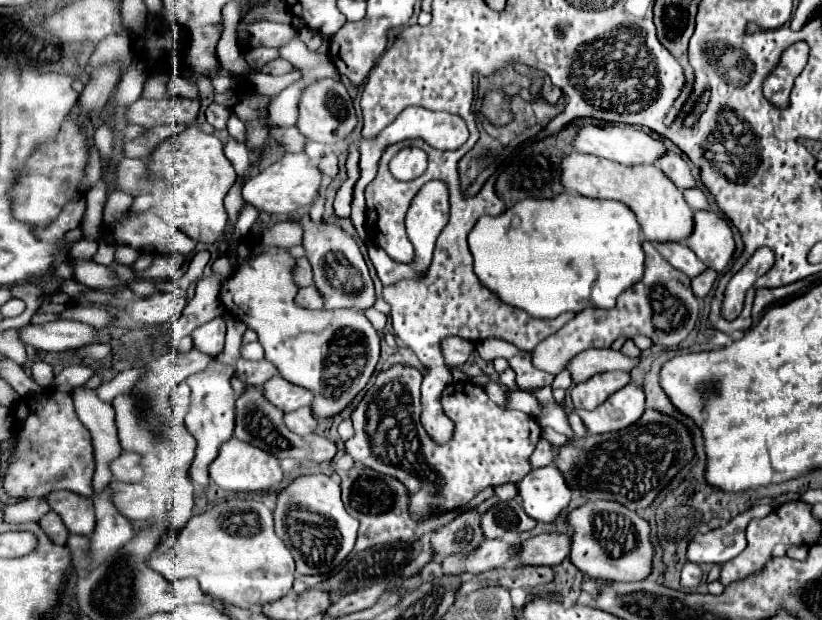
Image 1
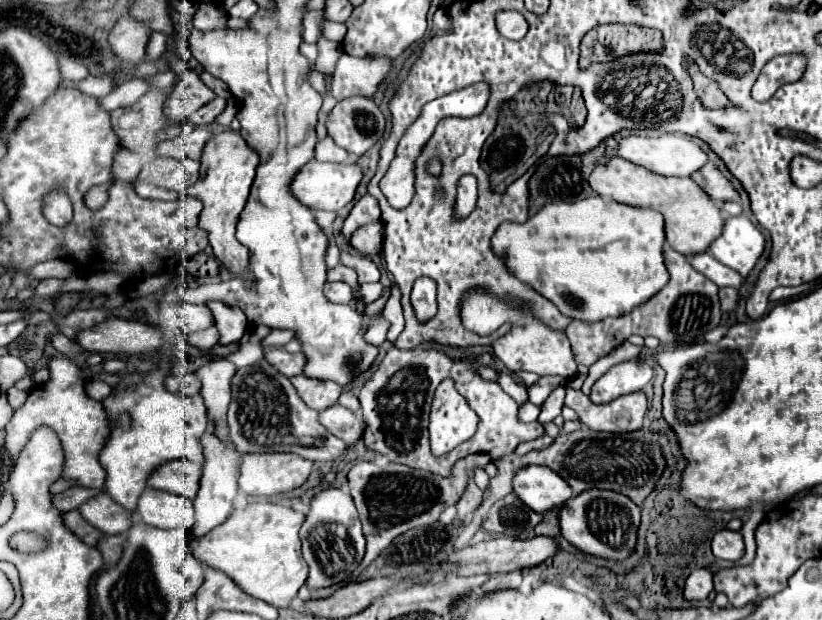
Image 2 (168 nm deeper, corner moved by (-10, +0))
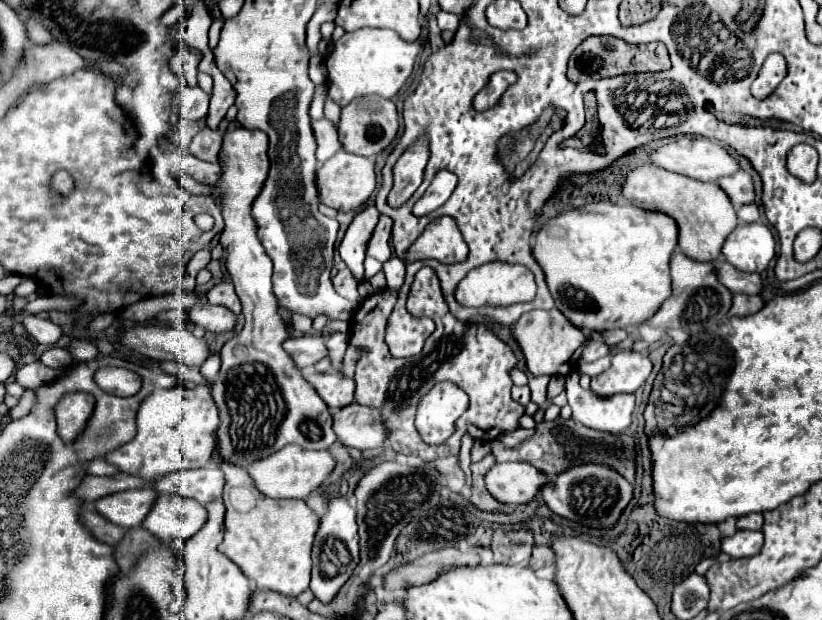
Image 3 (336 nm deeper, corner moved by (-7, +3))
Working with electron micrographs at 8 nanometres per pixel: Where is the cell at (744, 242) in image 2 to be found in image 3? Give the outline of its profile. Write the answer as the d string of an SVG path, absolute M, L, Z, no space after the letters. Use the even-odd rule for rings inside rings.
M761 222L739 224L723 244L725 260L741 272L763 272L775 258L775 238Z

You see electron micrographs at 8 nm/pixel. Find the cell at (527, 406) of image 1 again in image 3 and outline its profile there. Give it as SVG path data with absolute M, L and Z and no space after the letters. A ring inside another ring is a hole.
M577 372L567 376L565 392L573 410L573 420L587 428L619 434L631 424L631 412L635 408L633 394L613 394L611 398L601 398L595 392L579 386Z

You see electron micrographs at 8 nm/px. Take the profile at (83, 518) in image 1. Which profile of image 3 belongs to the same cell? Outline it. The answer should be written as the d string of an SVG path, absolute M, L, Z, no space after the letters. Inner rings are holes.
M145 486L139 490L115 492L105 498L99 498L95 500L95 510L117 526L135 528L135 526L141 526L155 498L157 498L157 492L151 486Z

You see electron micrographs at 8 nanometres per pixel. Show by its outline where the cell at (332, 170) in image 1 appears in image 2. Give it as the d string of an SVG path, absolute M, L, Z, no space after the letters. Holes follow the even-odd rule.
M326 137L326 139L322 139L322 141L316 145L316 159L320 159L320 161L338 161L338 163L344 163L344 161L348 161L348 153L346 153L344 149L336 147L330 137Z

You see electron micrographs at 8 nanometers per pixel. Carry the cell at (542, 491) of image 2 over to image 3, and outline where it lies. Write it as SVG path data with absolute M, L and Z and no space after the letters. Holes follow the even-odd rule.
M497 462L485 474L485 488L503 504L527 504L551 478L527 462Z

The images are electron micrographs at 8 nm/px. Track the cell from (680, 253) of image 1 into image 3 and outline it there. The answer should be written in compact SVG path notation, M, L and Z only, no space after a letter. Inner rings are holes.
M713 262L719 272L719 280L731 290L739 294L761 294L763 282L759 274L747 274L735 270L729 262Z

